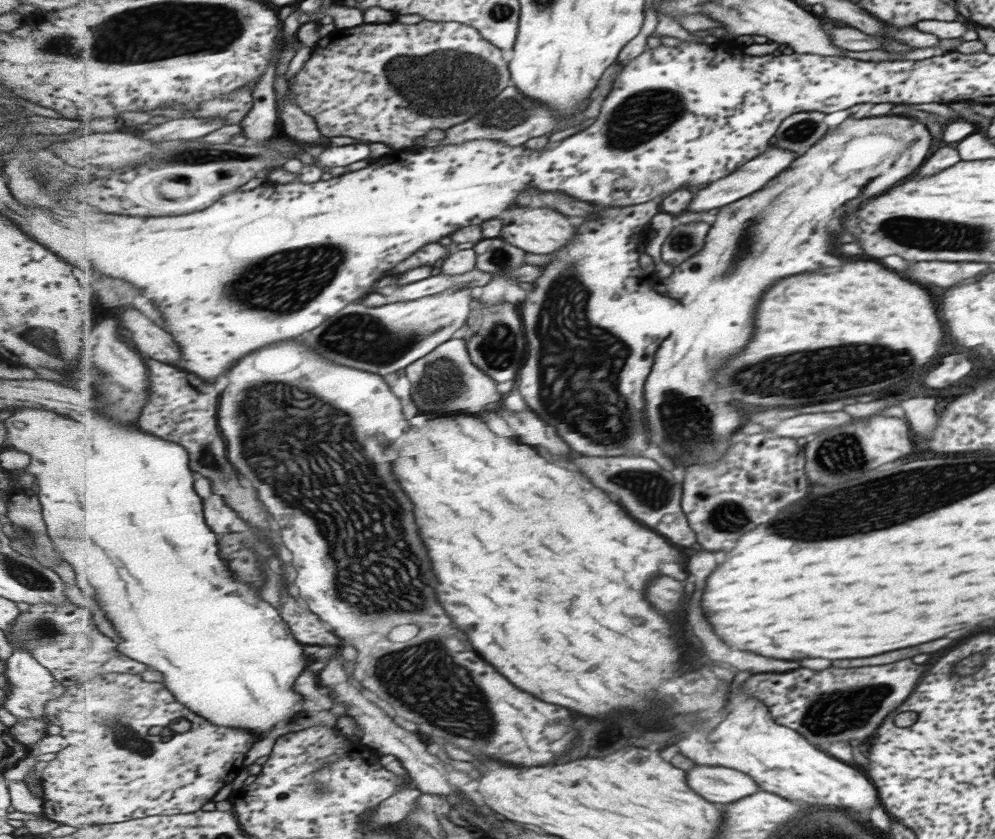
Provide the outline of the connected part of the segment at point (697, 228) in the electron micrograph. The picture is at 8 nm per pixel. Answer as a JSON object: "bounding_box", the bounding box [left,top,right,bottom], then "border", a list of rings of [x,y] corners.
{"bounding_box":[663,222,711,268],"border":[[[707,222],[677,226],[663,246],[663,260],[677,262],[677,264],[669,264],[673,268],[680,265],[679,262],[685,262],[703,250],[709,230],[711,230],[711,225]]]}

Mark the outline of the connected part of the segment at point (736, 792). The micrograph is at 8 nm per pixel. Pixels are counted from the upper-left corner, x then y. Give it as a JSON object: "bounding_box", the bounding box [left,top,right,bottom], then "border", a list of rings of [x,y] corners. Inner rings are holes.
{"bounding_box":[689,766,759,804],"border":[[[723,766],[693,768],[689,772],[689,786],[693,786],[693,790],[697,790],[701,796],[709,798],[709,802],[719,804],[731,804],[759,790],[749,776]]]}

